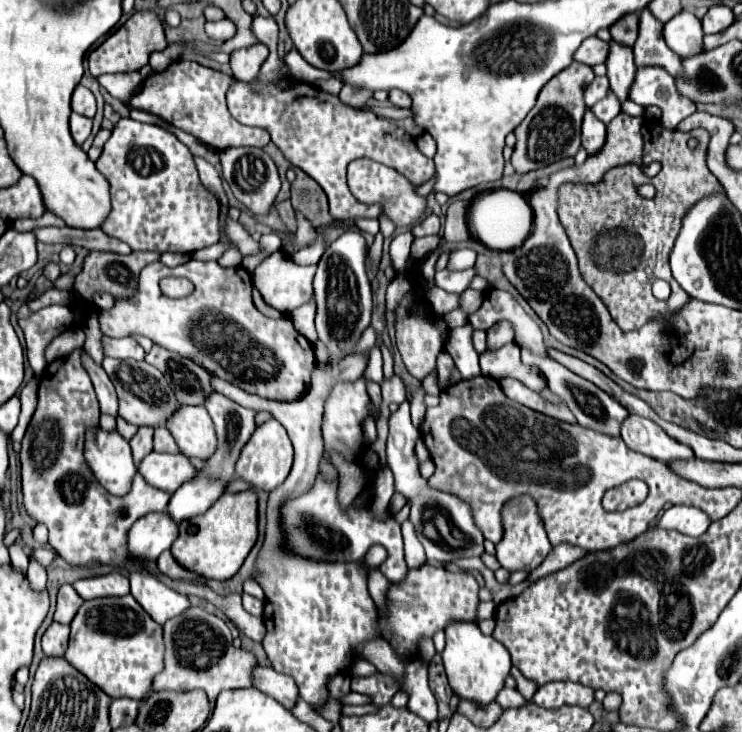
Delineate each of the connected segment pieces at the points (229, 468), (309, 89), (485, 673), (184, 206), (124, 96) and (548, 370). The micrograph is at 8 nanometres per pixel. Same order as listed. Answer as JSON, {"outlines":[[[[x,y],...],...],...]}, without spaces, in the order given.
{"outlines":[[[[212,393],[204,407],[208,409],[212,421],[214,421],[214,427],[216,427],[216,435],[218,435],[218,447],[214,451],[212,457],[208,457],[204,461],[204,467],[198,471],[200,477],[196,477],[196,481],[186,481],[184,485],[180,485],[180,489],[176,489],[176,493],[172,495],[170,503],[168,503],[168,513],[172,515],[172,519],[176,523],[180,521],[186,521],[186,519],[192,519],[192,517],[198,517],[198,515],[204,515],[206,509],[216,501],[220,499],[220,495],[226,491],[228,483],[236,477],[234,473],[234,465],[240,457],[240,451],[242,447],[248,443],[248,439],[252,437],[254,429],[256,429],[256,413],[252,413],[252,409],[244,409],[240,407],[238,403],[234,403],[232,399],[220,395],[220,393]]],[[[254,17],[252,31],[260,43],[268,45],[270,55],[262,65],[258,83],[236,81],[228,91],[228,111],[236,121],[250,127],[262,127],[272,133],[272,143],[284,157],[310,175],[330,201],[330,215],[334,221],[354,221],[360,217],[378,217],[380,207],[360,205],[346,185],[346,167],[350,161],[366,157],[406,175],[414,185],[426,183],[434,175],[434,161],[424,157],[414,139],[394,123],[376,117],[370,111],[356,111],[344,105],[338,97],[328,95],[306,83],[292,83],[286,87],[274,85],[280,73],[280,57],[276,53],[278,25],[272,17]]],[[[452,623],[446,629],[446,649],[442,651],[442,661],[448,677],[450,689],[458,695],[458,699],[472,701],[478,707],[490,705],[496,701],[496,695],[504,687],[504,679],[510,675],[512,663],[510,655],[496,639],[484,635],[478,625],[468,623]]],[[[130,117],[120,119],[112,129],[110,139],[104,143],[102,155],[96,161],[96,169],[110,181],[112,211],[102,225],[102,231],[106,235],[128,243],[134,251],[158,251],[158,253],[164,251],[194,253],[220,241],[218,199],[210,195],[210,191],[202,185],[190,149],[166,129],[158,125],[138,123]]],[[[122,73],[122,75],[102,75],[100,85],[118,101],[122,101],[126,107],[130,105],[132,93],[136,93],[142,85],[140,73]]],[[[525,348],[521,349],[521,361],[542,369],[552,393],[558,393],[558,397],[568,405],[568,409],[574,413],[574,417],[580,425],[590,427],[600,433],[606,433],[606,435],[614,435],[614,437],[620,435],[620,423],[628,417],[628,411],[620,403],[616,403],[608,393],[604,393],[600,387],[596,387],[588,379],[582,379],[580,375],[574,375],[570,369],[566,369],[558,361],[554,361],[550,357],[538,357]]]]}

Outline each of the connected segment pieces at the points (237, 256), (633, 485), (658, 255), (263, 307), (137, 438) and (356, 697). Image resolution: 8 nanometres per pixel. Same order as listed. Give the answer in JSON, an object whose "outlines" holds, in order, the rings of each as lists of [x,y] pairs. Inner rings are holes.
{"outlines":[[[[230,249],[230,251],[226,251],[226,253],[218,259],[218,263],[220,263],[220,265],[224,265],[224,267],[240,265],[240,263],[242,263],[242,253],[240,253],[240,251],[236,251],[236,249]]],[[[632,479],[616,489],[610,489],[606,491],[604,495],[604,509],[606,511],[620,511],[620,509],[628,509],[628,507],[634,507],[638,503],[644,501],[648,493],[648,487],[644,481],[640,479]]],[[[646,119],[644,121],[644,157],[642,163],[658,161],[662,165],[660,173],[656,177],[646,177],[638,165],[618,165],[616,169],[610,169],[604,173],[602,181],[596,185],[576,185],[576,183],[564,183],[558,189],[558,217],[564,225],[572,249],[576,251],[576,257],[580,255],[580,273],[584,281],[592,287],[592,291],[604,301],[608,307],[612,319],[620,325],[622,331],[634,331],[642,327],[650,317],[656,315],[668,315],[676,309],[680,309],[688,301],[688,293],[680,289],[680,285],[674,281],[670,273],[670,251],[676,241],[676,233],[680,231],[684,213],[702,197],[716,193],[722,189],[718,179],[710,173],[706,167],[706,147],[708,147],[708,131],[706,129],[694,129],[688,133],[676,131],[676,129],[662,129],[658,119]],[[688,139],[698,139],[696,149],[688,149]],[[650,183],[656,187],[654,199],[642,199],[636,193],[636,185]],[[654,279],[666,279],[672,287],[672,293],[666,301],[660,301],[652,295],[652,283]]],[[[254,289],[254,305],[256,305],[256,309],[258,309],[260,313],[264,313],[266,317],[272,317],[272,319],[288,319],[288,315],[284,315],[284,313],[280,313],[280,311],[272,309],[270,305],[266,305],[264,299],[262,299],[262,295],[260,295],[256,289]]],[[[140,427],[136,435],[130,439],[136,465],[140,465],[140,459],[152,451],[152,433],[154,433],[154,427]]],[[[350,692],[338,701],[343,705],[363,705],[370,703],[370,697],[360,693]]]]}

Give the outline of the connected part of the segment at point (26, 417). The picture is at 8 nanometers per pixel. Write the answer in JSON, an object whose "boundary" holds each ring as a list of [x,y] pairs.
{"boundary":[[[33,377],[30,383],[26,384],[26,387],[22,389],[20,393],[20,401],[22,401],[22,413],[20,413],[20,421],[16,425],[16,429],[12,431],[12,439],[14,441],[22,441],[24,433],[26,433],[26,427],[32,419],[32,413],[37,406],[37,391],[38,391],[39,379]]]}

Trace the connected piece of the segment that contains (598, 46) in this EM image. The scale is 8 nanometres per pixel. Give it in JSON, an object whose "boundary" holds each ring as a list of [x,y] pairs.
{"boundary":[[[588,37],[582,41],[580,49],[576,51],[574,61],[584,65],[598,65],[598,63],[604,63],[606,57],[608,57],[608,43],[598,37]]]}

